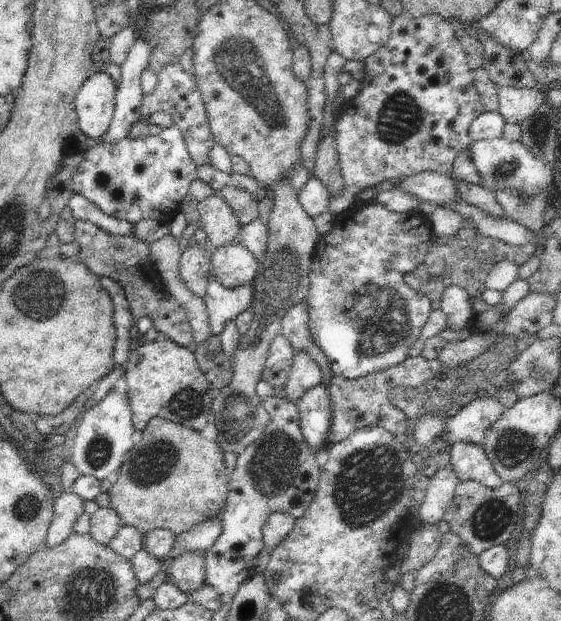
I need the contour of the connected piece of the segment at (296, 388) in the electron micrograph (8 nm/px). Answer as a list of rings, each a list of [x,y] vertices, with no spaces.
[[[299,352],[293,358],[284,396],[296,404],[311,388],[323,382],[320,367],[307,352]]]

